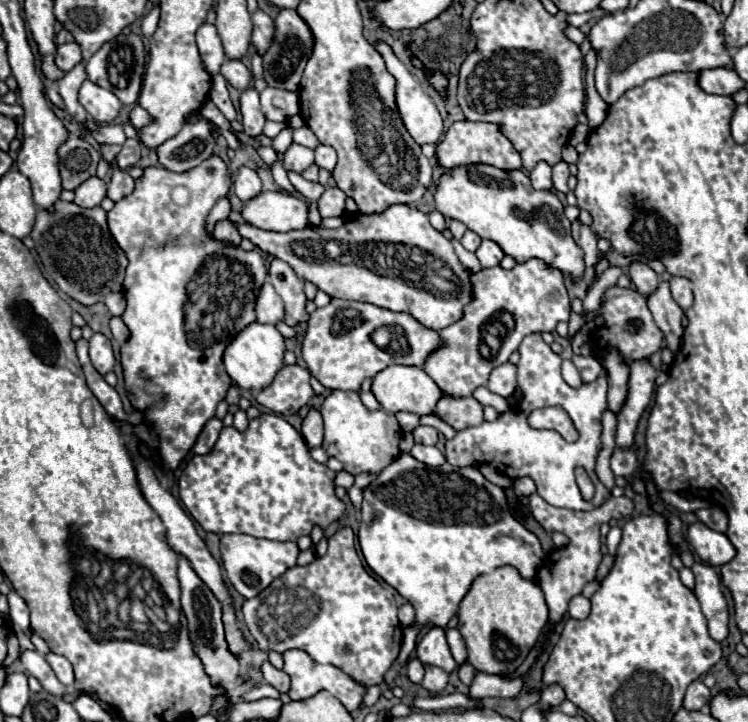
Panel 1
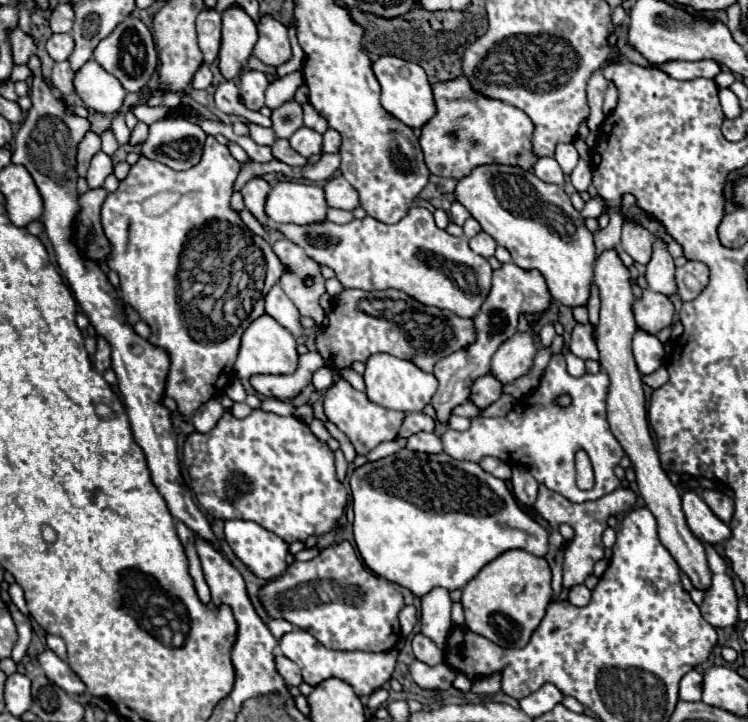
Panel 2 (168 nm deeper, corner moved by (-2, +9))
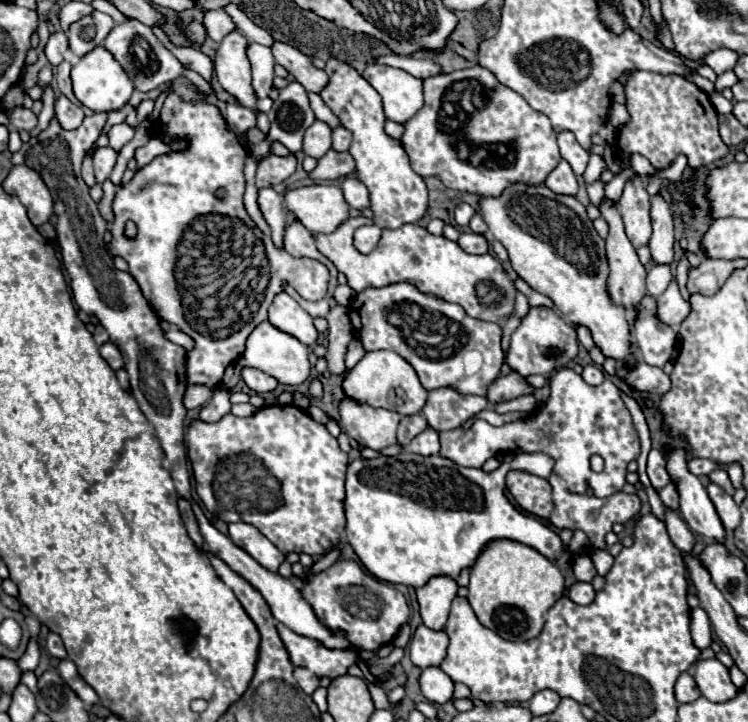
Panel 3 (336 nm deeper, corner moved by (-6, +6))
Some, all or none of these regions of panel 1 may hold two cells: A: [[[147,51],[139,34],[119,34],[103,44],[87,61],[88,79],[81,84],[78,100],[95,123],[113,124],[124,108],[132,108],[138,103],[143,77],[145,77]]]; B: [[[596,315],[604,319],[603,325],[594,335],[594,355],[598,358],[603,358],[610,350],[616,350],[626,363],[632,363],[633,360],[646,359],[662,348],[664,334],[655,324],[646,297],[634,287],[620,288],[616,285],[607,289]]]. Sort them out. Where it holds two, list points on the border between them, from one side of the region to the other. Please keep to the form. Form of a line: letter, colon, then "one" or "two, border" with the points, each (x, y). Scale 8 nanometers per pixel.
A: two, border (88, 79), (108, 89), (125, 106)
B: one

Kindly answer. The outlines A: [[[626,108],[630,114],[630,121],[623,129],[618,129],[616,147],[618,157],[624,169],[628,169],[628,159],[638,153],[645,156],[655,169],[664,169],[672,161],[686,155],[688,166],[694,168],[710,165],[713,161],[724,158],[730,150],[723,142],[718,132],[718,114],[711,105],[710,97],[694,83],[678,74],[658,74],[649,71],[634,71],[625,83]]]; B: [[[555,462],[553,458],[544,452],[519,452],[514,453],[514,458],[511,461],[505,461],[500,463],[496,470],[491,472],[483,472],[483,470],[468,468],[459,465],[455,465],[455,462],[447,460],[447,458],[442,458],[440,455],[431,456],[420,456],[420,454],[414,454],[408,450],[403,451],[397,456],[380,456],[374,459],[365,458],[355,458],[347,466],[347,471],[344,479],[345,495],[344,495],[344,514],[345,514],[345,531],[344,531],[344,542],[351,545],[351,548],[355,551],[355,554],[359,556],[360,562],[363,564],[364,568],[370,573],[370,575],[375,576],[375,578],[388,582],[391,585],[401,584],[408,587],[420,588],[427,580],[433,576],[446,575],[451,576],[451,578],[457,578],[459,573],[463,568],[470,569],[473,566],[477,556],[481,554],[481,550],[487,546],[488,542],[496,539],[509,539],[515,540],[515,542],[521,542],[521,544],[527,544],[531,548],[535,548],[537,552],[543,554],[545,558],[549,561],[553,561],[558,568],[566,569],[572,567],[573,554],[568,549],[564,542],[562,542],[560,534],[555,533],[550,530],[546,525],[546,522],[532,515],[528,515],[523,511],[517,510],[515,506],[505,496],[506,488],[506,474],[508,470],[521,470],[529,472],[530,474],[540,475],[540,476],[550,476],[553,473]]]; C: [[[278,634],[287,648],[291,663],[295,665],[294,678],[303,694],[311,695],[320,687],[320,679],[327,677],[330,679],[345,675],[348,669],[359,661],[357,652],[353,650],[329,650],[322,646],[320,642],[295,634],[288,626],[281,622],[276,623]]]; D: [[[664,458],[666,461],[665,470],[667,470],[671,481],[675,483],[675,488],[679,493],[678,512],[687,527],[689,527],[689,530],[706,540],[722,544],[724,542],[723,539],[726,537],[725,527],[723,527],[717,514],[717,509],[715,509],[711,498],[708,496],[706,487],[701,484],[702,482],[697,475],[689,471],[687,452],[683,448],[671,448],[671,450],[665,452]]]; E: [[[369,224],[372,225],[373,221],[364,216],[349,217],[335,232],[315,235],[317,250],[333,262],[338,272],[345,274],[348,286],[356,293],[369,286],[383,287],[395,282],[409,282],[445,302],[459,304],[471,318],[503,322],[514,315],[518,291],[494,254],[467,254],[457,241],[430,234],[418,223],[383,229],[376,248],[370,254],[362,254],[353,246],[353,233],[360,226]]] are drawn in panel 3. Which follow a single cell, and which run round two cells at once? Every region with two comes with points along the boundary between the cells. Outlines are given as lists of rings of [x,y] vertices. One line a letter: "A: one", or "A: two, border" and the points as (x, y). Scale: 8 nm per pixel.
A: one
B: one
C: two, border (296, 667), (307, 667), (320, 678)
D: one
E: one

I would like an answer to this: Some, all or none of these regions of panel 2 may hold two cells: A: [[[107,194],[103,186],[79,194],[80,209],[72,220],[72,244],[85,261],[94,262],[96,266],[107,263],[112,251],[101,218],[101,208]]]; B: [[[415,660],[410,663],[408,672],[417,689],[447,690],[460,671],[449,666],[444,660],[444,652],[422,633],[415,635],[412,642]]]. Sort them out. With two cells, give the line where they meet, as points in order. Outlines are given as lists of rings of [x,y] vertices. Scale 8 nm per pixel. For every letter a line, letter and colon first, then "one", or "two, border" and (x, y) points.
A: one
B: two, border (415, 658), (431, 666), (443, 660)

